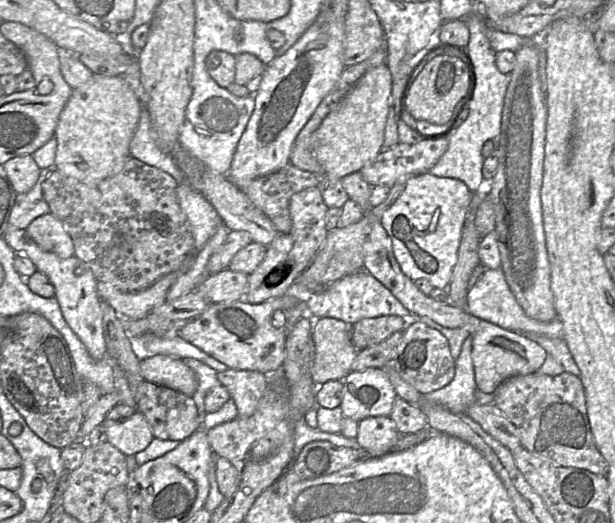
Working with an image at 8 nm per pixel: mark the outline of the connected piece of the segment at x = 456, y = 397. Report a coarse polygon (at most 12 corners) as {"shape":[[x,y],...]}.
{"shape":[[471,335],[445,387],[423,394],[429,403],[466,414],[475,403]]}

